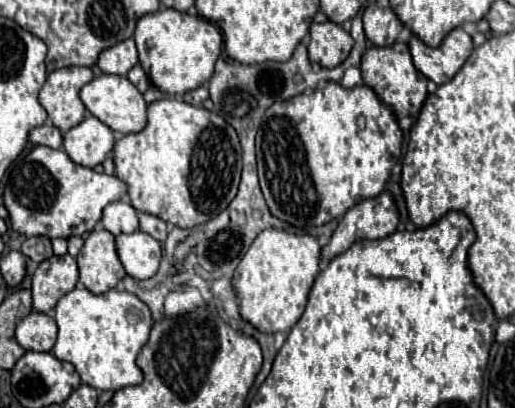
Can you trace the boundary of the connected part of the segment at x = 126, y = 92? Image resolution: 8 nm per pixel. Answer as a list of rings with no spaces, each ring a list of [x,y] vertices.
[[[101,74],[93,78],[89,84],[81,88],[81,100],[85,108],[93,116],[97,116],[103,124],[107,124],[111,130],[131,134],[131,132],[141,132],[147,124],[147,104],[143,100],[143,94],[127,80],[127,76]]]

